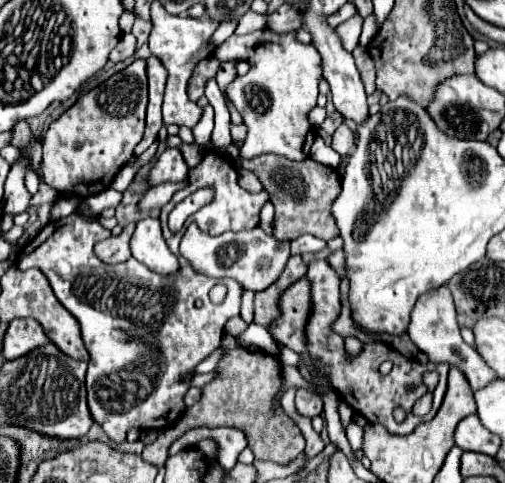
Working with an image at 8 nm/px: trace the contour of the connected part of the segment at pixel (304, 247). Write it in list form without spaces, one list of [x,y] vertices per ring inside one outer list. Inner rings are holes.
[[[302,235],[294,241],[290,241],[290,255],[304,255],[304,253],[318,253],[326,247],[326,241],[314,237],[314,235]]]

